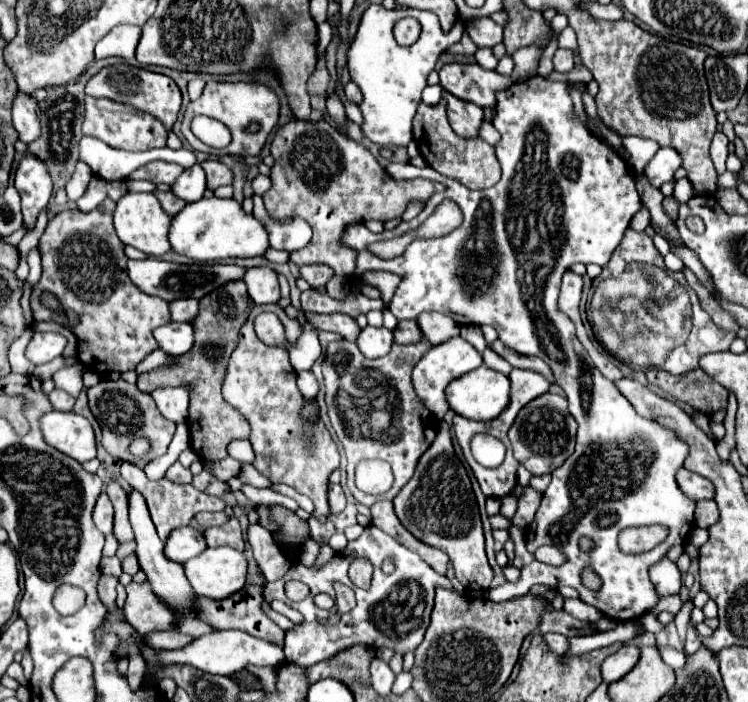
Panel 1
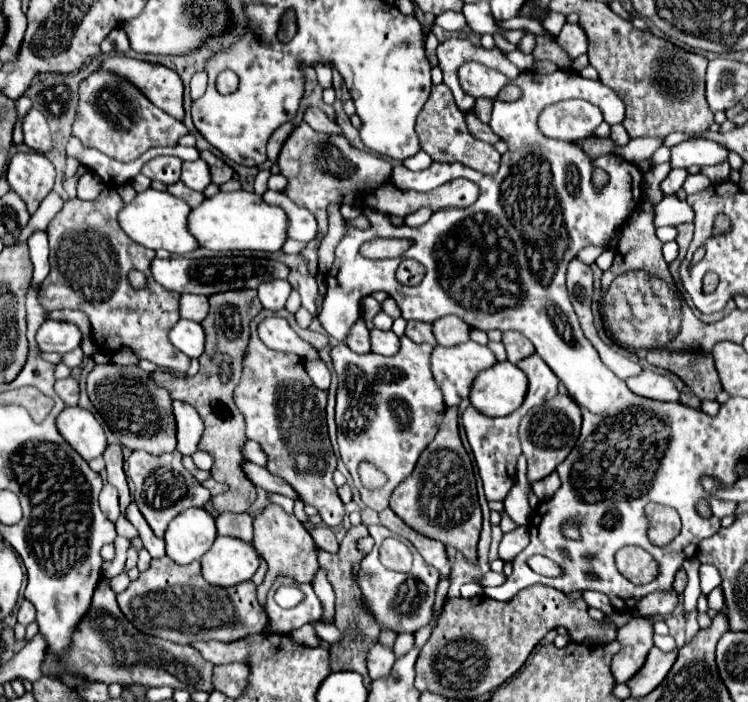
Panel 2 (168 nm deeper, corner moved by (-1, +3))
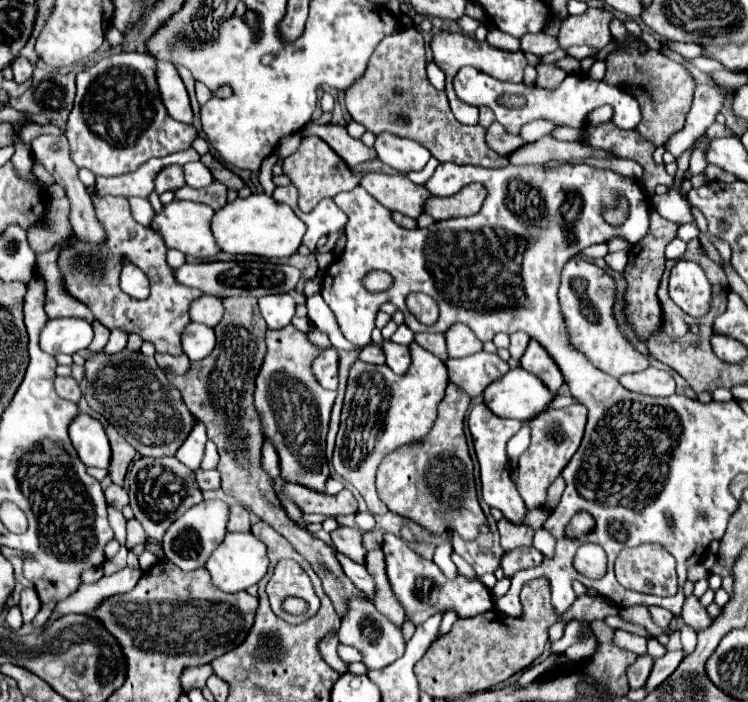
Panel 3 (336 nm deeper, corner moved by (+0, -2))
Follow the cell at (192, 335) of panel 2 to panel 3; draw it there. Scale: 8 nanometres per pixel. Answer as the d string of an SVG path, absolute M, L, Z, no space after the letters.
M190 323L184 333L182 333L182 349L188 355L190 361L200 361L212 353L216 345L214 329L200 325L200 323Z

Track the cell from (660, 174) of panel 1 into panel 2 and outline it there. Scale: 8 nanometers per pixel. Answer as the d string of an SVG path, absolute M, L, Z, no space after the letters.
M693 138L693 140L681 142L675 148L671 148L671 166L673 168L689 168L693 164L697 164L697 166L713 166L713 164L721 164L721 162L727 162L727 160L729 160L729 150L723 144L713 142L713 140Z

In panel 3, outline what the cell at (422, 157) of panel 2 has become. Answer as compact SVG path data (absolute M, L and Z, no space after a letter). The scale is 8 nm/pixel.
M432 157L432 159L426 163L426 167L424 167L424 169L420 169L420 171L412 171L412 173L408 173L406 177L408 177L410 181L414 181L414 183L418 183L418 185L420 185L420 183L424 183L424 181L434 173L436 165L438 165L438 159L434 159L434 157Z

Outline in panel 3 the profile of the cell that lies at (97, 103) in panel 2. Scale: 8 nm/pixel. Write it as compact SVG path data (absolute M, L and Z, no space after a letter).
M120 53L106 57L76 77L76 101L68 117L66 137L70 143L70 157L82 169L90 169L94 175L120 175L138 169L144 161L152 157L164 157L176 151L184 151L198 137L192 125L174 121L160 99L156 77L154 77L154 57L140 53Z

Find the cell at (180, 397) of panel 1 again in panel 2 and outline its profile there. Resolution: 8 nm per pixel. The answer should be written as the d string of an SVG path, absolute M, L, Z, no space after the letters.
M181 400L173 402L173 412L177 418L177 450L183 456L191 456L193 452L197 452L197 444L203 436L205 424L197 410Z

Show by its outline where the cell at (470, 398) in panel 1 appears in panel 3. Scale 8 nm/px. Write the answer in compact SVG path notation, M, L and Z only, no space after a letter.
M518 367L510 369L498 381L492 381L482 397L494 415L526 421L534 413L540 413L554 395L536 375Z

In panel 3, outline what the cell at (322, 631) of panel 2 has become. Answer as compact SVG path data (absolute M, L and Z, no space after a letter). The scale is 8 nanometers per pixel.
M338 645L338 655L340 655L340 659L344 661L344 663L352 663L352 661L360 661L362 657L360 657L360 653L354 649L354 647L346 647L346 645Z

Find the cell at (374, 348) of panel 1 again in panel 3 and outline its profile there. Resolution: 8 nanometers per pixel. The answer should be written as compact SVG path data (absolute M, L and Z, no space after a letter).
M386 339L386 341L382 343L382 351L384 351L384 357L386 357L386 365L388 365L390 369L394 369L394 373L406 373L408 365L410 365L408 347L398 345L398 343Z

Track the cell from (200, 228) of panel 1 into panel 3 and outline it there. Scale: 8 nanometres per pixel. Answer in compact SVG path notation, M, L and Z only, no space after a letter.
M252 193L246 199L238 197L232 203L226 203L222 209L214 213L210 229L216 245L222 251L232 255L250 253L268 259L284 259L294 255L304 237L304 223L296 217L296 213L288 205L274 201L266 193Z

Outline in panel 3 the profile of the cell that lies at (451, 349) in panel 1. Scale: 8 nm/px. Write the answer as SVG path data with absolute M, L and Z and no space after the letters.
M478 351L468 357L460 359L448 359L448 381L456 387L460 387L468 397L478 397L482 391L498 377L502 377L510 367L506 361L502 361L494 353Z

